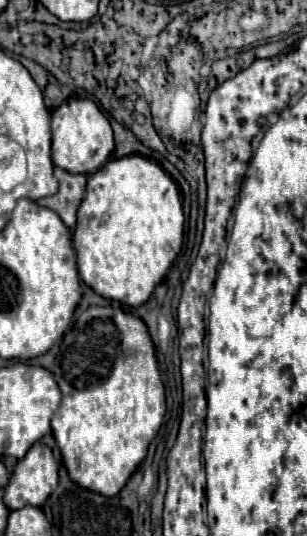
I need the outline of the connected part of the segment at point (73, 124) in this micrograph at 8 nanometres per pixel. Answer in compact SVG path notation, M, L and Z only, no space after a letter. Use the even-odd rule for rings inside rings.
M72 98L52 112L52 162L72 174L92 174L110 160L114 152L114 134L108 118L92 100Z

